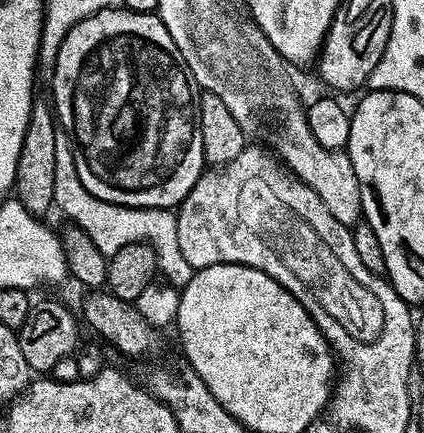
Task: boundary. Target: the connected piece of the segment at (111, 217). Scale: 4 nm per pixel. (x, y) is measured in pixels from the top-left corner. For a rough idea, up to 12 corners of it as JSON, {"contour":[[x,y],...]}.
{"contour":[[67,134],[57,137],[57,208],[107,257],[156,251],[167,286],[194,274],[168,209],[116,207],[82,185]]}

